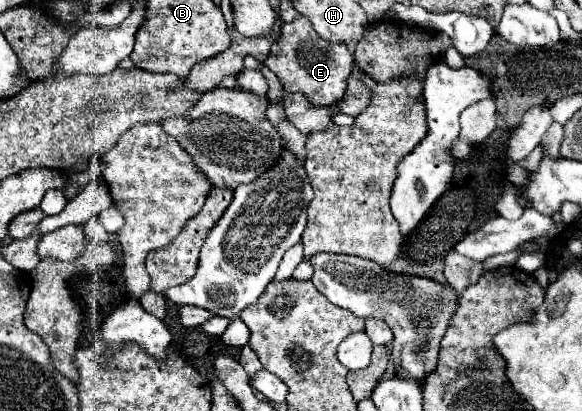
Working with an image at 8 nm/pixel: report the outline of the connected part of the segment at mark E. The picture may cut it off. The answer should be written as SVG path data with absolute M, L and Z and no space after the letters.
M302 16L282 26L282 36L272 46L264 64L278 76L286 90L304 94L314 106L332 106L334 102L340 102L348 86L348 76L354 68L348 46L334 46L332 42L318 38L310 20Z

